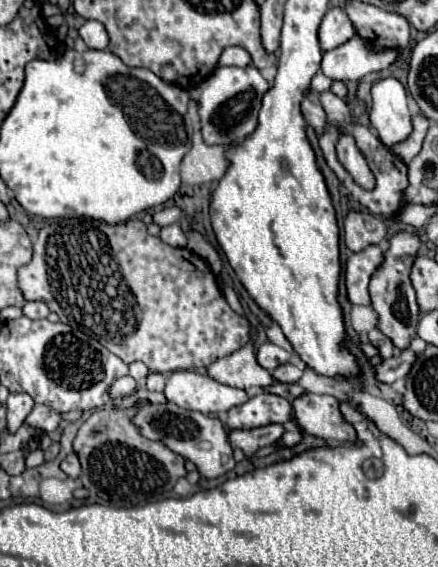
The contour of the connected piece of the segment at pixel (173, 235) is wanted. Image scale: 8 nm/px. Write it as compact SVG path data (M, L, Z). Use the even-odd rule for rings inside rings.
M170 224L170 226L164 226L162 232L160 232L160 240L170 244L170 246L180 246L184 248L186 246L186 234L182 230L180 224Z

